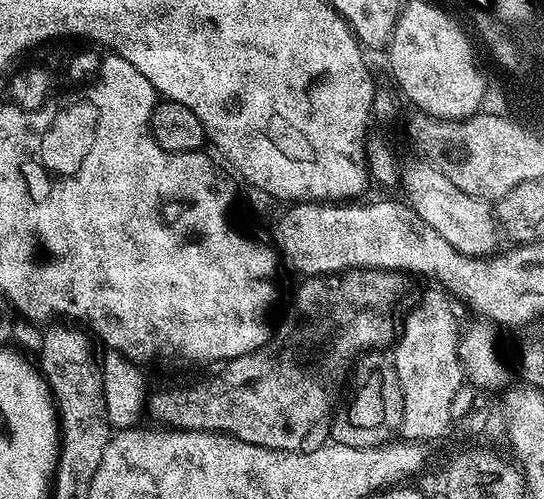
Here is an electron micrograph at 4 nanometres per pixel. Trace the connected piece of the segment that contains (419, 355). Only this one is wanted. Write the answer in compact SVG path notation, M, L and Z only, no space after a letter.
M442 289L434 290L425 292L423 300L404 319L402 316L401 330L393 343L393 366L403 394L403 419L399 431L407 441L439 439L447 429L449 431L453 423L451 402L459 386L465 383L463 364L457 358L464 304Z

